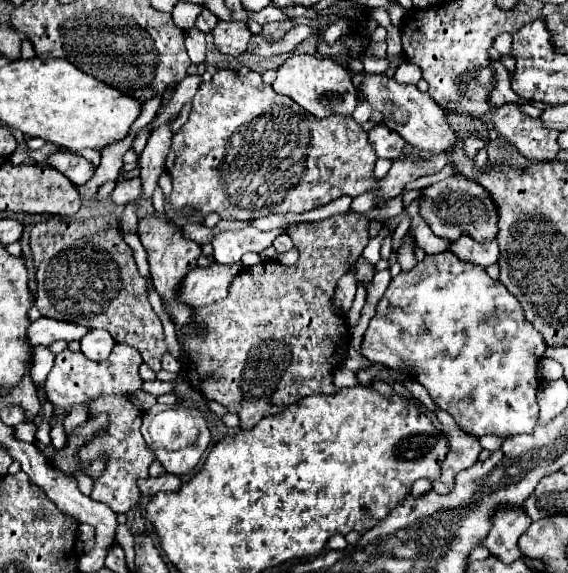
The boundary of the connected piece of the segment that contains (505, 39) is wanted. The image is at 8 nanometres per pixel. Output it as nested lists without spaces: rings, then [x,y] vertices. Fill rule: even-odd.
[[[504,32],[504,34],[500,34],[500,36],[494,38],[494,48],[496,48],[500,54],[504,54],[504,56],[510,52],[510,44],[512,44],[512,36],[510,36],[508,32]]]

